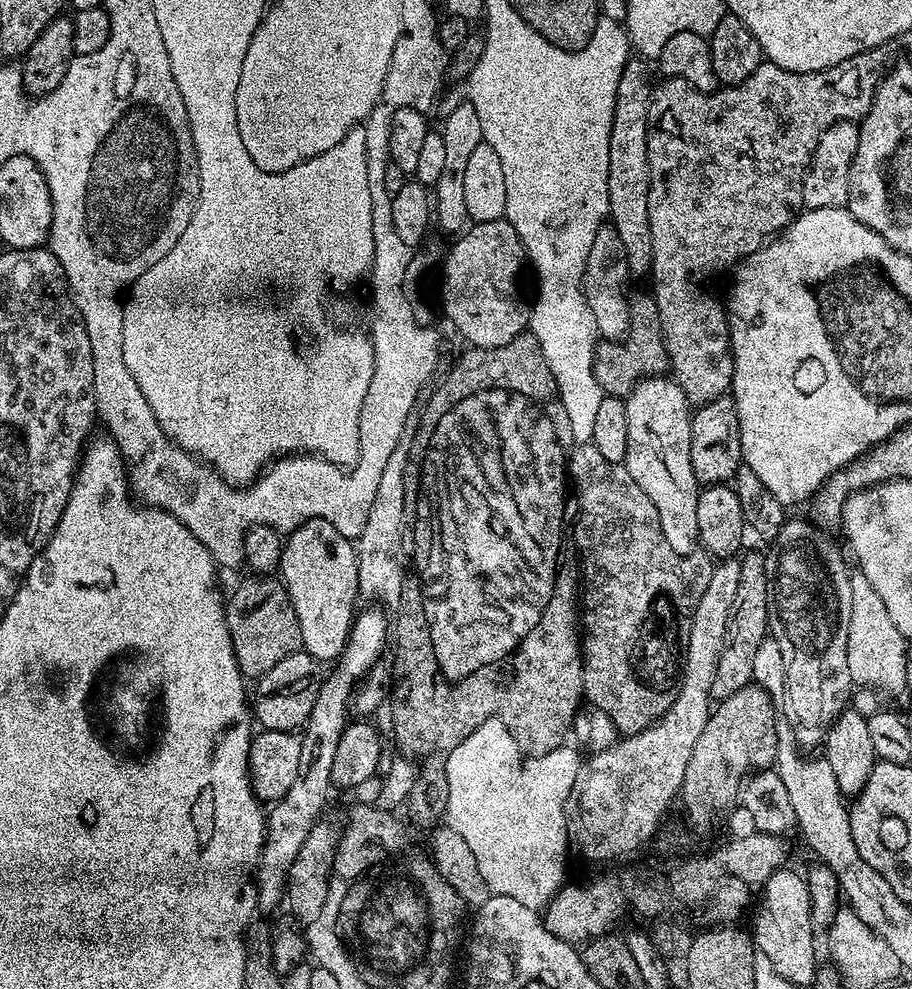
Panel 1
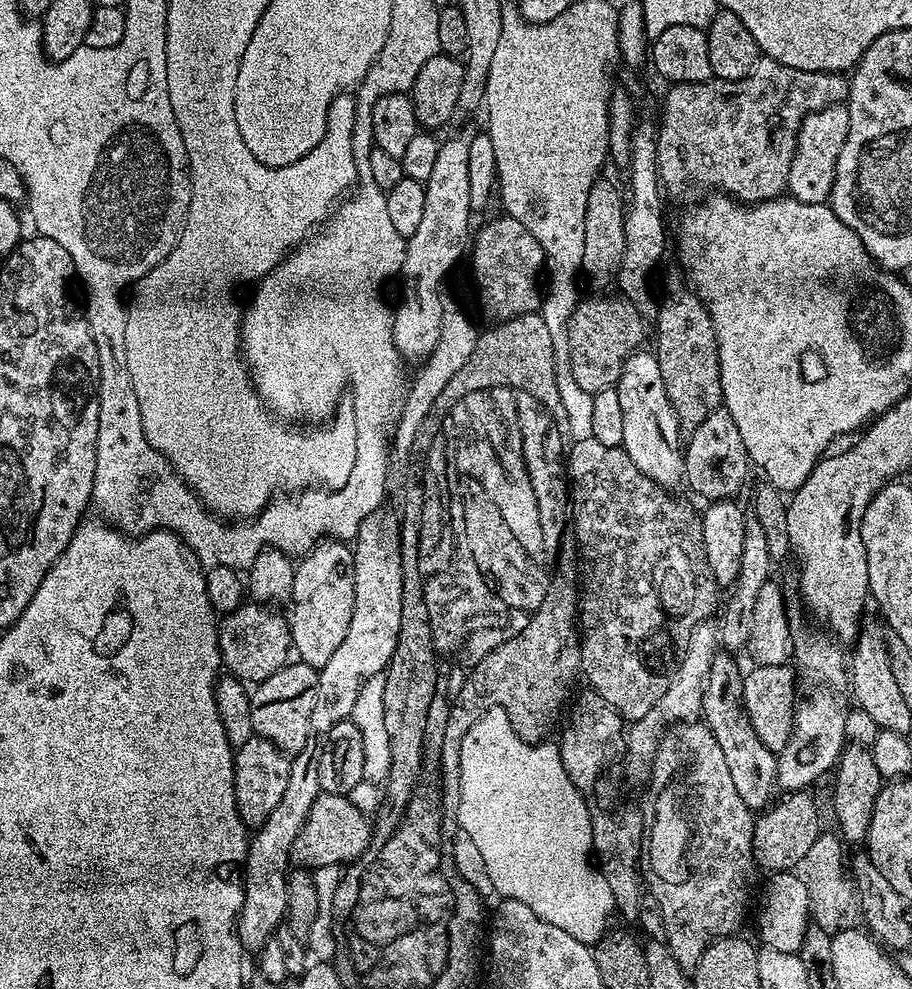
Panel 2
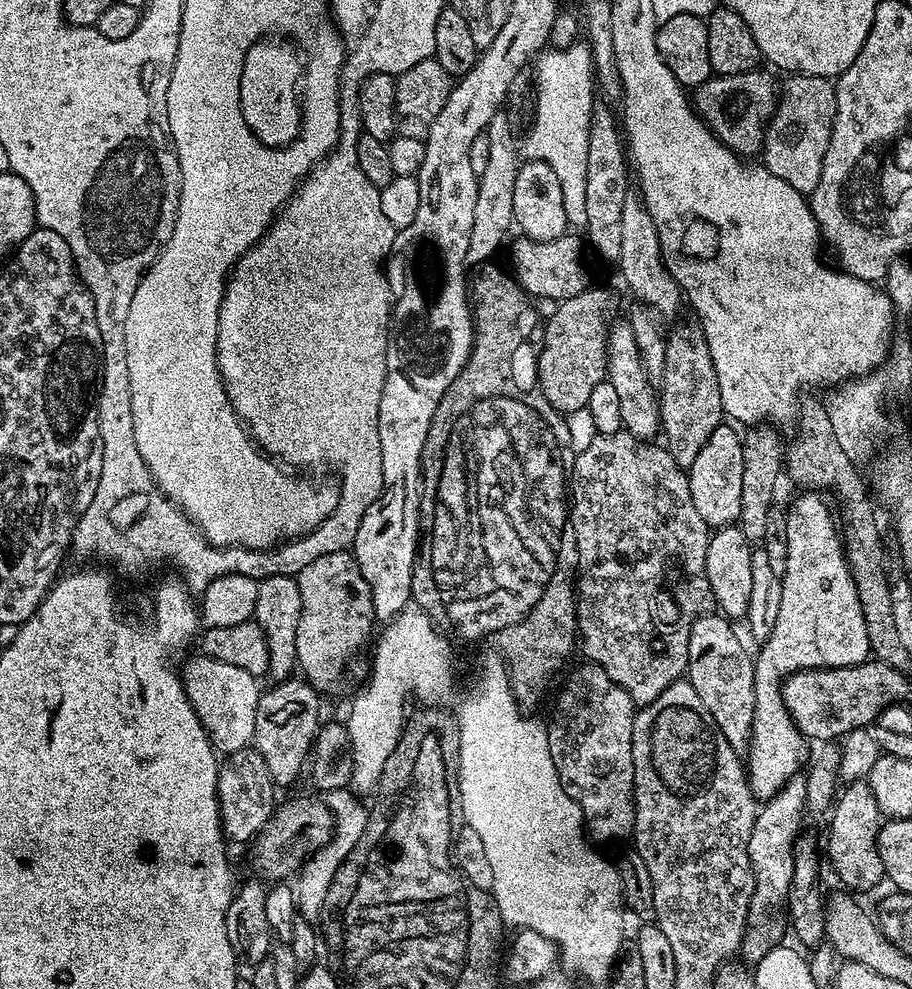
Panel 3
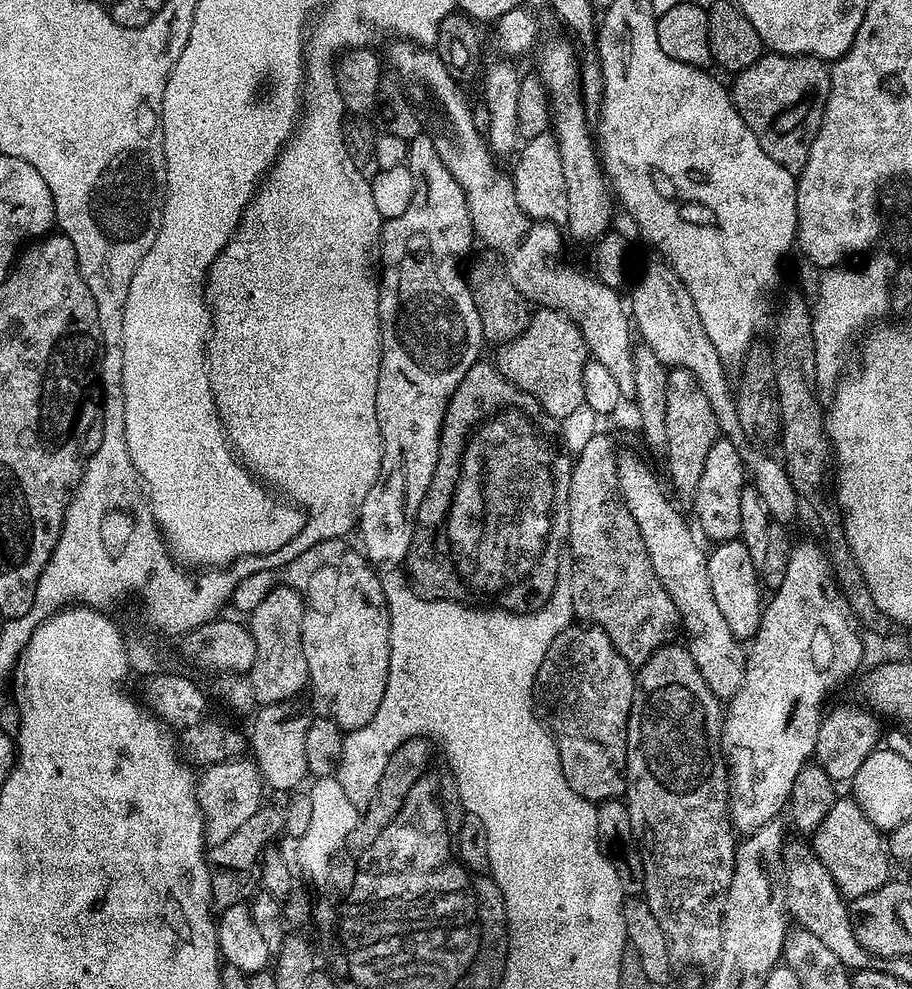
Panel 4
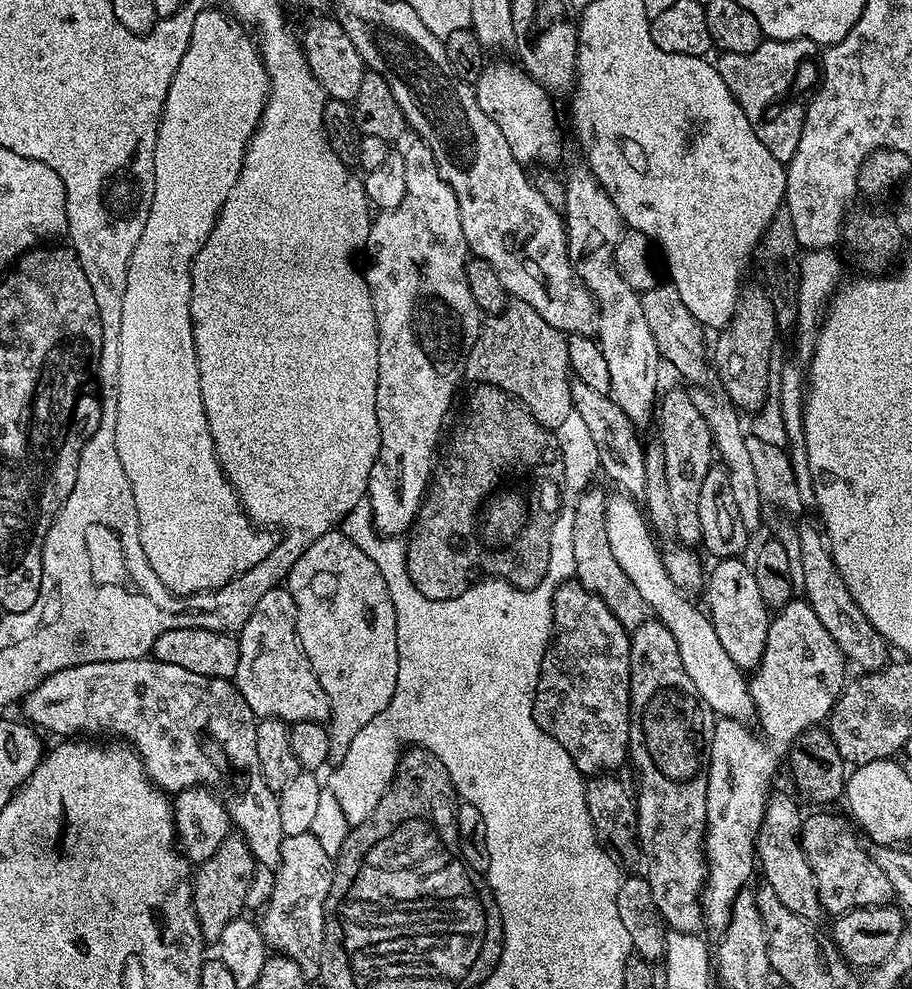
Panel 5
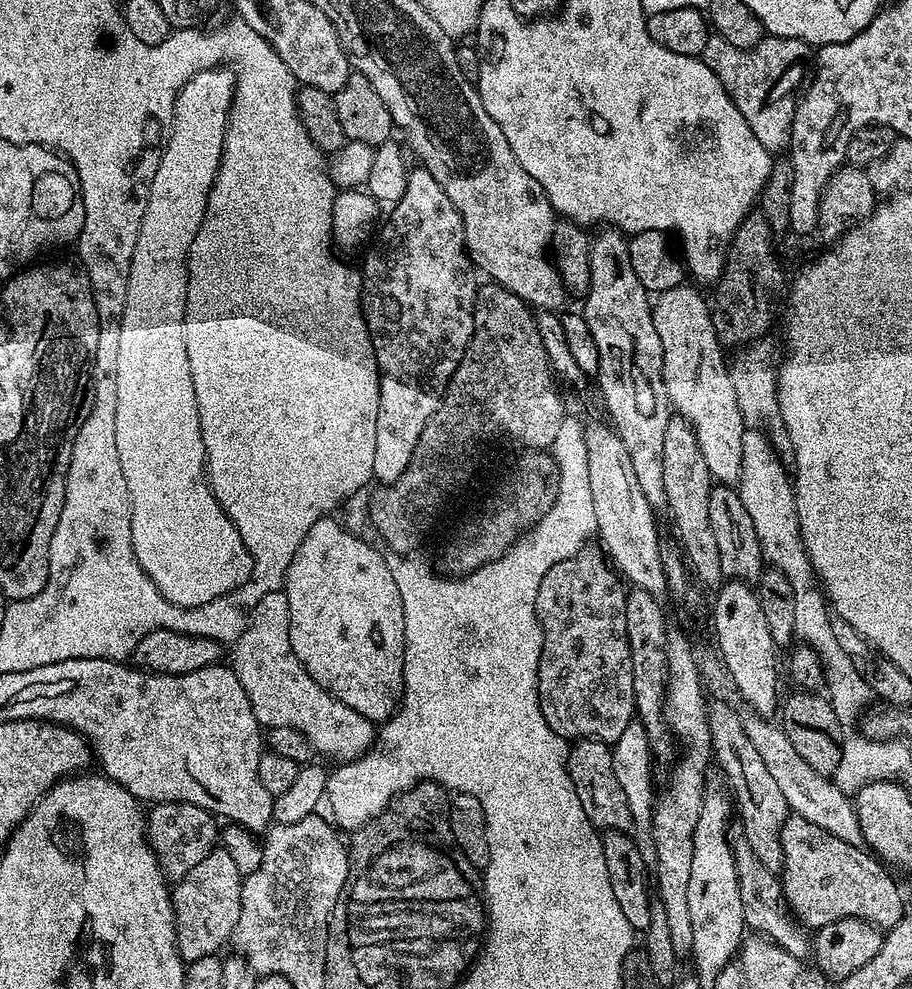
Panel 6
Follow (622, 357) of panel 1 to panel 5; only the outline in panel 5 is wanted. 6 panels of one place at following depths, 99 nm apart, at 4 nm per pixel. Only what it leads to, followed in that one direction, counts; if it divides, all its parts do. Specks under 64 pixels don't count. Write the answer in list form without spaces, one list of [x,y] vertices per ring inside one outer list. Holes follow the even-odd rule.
[[[515,298],[509,299],[499,311],[489,315],[481,323],[478,338],[470,350],[468,361],[464,363],[464,376],[472,379],[472,382],[500,388],[515,397],[527,411],[529,408],[533,418],[548,430],[562,426],[562,421],[574,410],[572,406],[574,373],[568,366],[568,336],[554,330],[554,326],[544,321],[542,314],[538,314],[534,306],[526,306],[526,302]]]

